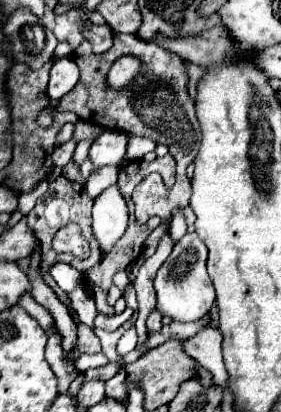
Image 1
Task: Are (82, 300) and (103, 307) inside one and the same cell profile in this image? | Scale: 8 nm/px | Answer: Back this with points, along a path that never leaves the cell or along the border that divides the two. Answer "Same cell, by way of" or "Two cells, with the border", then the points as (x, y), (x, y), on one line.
Two cells, with the border (91, 289), (95, 296), (95, 304), (98, 313)

